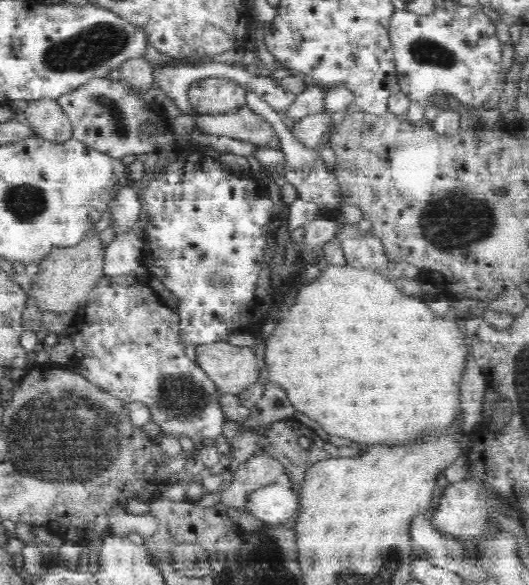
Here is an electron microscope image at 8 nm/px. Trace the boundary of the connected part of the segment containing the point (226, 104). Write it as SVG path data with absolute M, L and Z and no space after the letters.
M208 77L195 81L187 96L197 114L230 116L246 106L246 92L234 78Z

